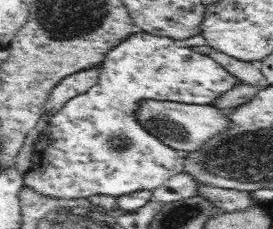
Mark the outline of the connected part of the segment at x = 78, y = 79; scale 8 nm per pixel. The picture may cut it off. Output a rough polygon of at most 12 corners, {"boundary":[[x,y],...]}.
{"boundary":[[95,65],[65,77],[48,97],[46,113],[57,113],[72,97],[100,79]]}

